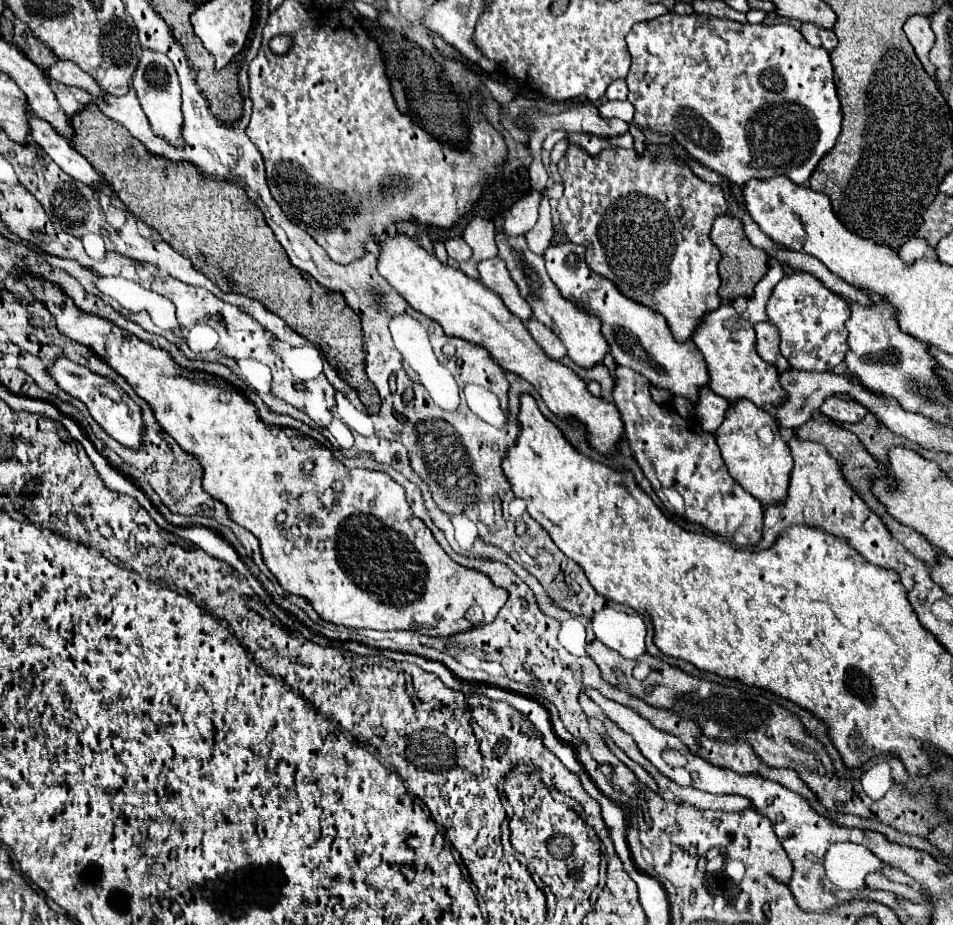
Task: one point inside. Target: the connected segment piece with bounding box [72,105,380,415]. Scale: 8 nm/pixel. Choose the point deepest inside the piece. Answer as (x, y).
(213, 223)

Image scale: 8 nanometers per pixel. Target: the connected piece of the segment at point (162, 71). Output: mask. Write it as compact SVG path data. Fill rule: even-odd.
M142 49L140 55L140 65L132 77L132 87L136 91L136 97L142 105L142 111L146 113L150 121L150 129L154 135L166 139L170 145L184 147L184 137L182 137L182 99L180 99L180 81L178 73L172 65L172 61L162 55L154 53L150 49Z

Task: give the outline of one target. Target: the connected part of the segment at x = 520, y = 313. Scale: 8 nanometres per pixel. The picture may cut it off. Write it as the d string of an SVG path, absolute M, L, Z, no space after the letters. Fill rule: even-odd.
M492 257L488 261L482 261L478 265L482 283L494 291L496 295L502 297L504 305L508 307L508 311L516 317L522 319L522 323L526 323L532 317L532 309L530 305L522 299L522 295L518 293L518 287L514 285L510 271L506 269L506 263L500 257Z

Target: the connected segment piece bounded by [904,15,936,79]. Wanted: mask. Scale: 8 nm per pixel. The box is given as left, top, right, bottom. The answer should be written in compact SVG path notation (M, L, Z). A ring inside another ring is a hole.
M912 15L906 25L904 25L904 33L908 37L908 41L912 43L914 47L914 53L916 57L920 59L920 63L924 65L926 73L934 79L934 65L930 63L928 59L928 51L932 49L934 45L934 33L930 29L930 19L928 17L922 17L922 15Z

